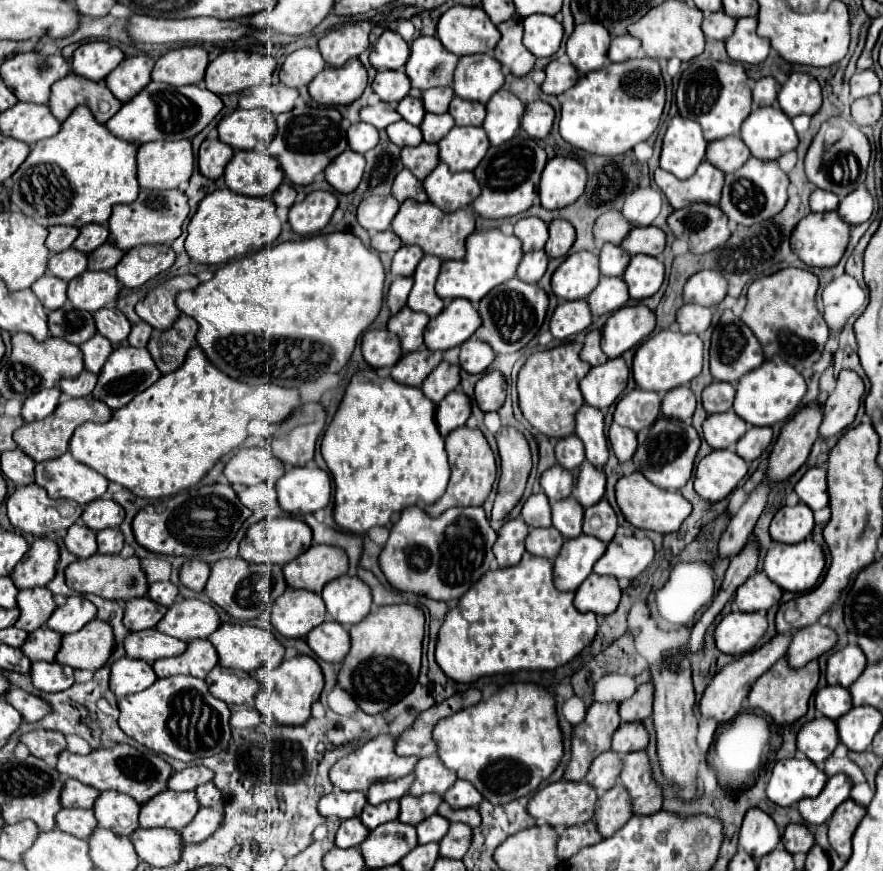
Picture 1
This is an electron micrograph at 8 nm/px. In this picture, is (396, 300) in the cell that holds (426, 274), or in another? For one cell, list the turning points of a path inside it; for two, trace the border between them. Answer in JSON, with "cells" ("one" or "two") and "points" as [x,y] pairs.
{"cells":"two","points":[[406,306],[409,293],[411,292],[413,286],[412,277]]}

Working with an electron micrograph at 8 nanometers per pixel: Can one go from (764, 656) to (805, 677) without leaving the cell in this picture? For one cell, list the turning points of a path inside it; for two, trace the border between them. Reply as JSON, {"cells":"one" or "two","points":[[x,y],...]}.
{"cells":"two","points":[[745,709],[745,702],[755,681],[779,659],[785,656]]}

